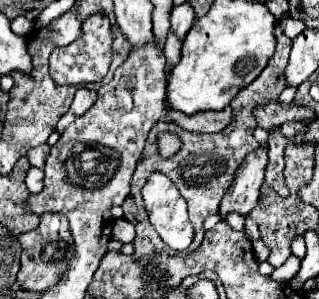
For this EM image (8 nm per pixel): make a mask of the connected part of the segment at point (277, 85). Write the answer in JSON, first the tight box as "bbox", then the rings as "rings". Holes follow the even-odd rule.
{"bbox":[121,27,291,259],"rings":[[[281,27],[275,29],[275,37],[277,37],[277,47],[275,47],[275,55],[271,57],[269,65],[263,69],[263,73],[251,83],[247,85],[243,91],[239,91],[239,95],[235,95],[235,99],[231,101],[231,109],[233,109],[233,121],[219,133],[211,133],[211,135],[203,135],[203,133],[187,133],[183,129],[179,129],[175,123],[155,123],[155,127],[149,131],[149,137],[147,137],[147,143],[145,143],[143,149],[143,155],[141,155],[141,161],[137,165],[137,171],[133,175],[133,181],[131,181],[131,193],[127,195],[127,199],[123,201],[121,209],[123,209],[123,219],[127,219],[129,223],[135,225],[135,253],[133,253],[133,259],[140,259],[147,255],[147,250],[155,247],[155,251],[165,251],[169,255],[185,256],[192,253],[201,245],[203,241],[203,221],[207,215],[213,215],[219,211],[219,203],[227,191],[227,187],[233,183],[233,175],[237,171],[237,167],[243,163],[243,159],[247,157],[247,153],[255,151],[259,147],[259,143],[255,141],[253,137],[253,131],[255,131],[255,117],[253,117],[253,109],[259,107],[259,105],[265,105],[265,103],[271,103],[279,97],[279,93],[285,89],[285,79],[283,79],[283,71],[289,63],[289,51],[291,51],[291,39],[287,39],[281,31]],[[159,131],[171,131],[171,133],[177,133],[181,135],[183,139],[183,147],[181,151],[171,157],[171,159],[161,159],[157,155],[157,133]],[[151,173],[163,173],[167,175],[175,185],[177,189],[181,191],[181,195],[185,197],[187,205],[189,205],[189,219],[191,219],[191,225],[195,229],[195,237],[193,237],[193,243],[189,245],[189,248],[183,252],[171,251],[171,249],[161,240],[157,232],[152,227],[147,211],[145,211],[145,203],[141,199],[141,187],[143,183],[149,179]]]}

